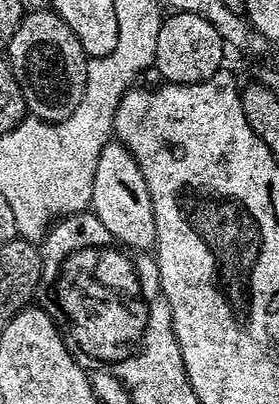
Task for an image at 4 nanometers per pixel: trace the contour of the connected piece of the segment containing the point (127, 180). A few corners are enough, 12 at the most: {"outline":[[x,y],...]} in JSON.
{"outline":[[116,139],[99,155],[91,212],[126,249],[156,246],[147,179]]}

